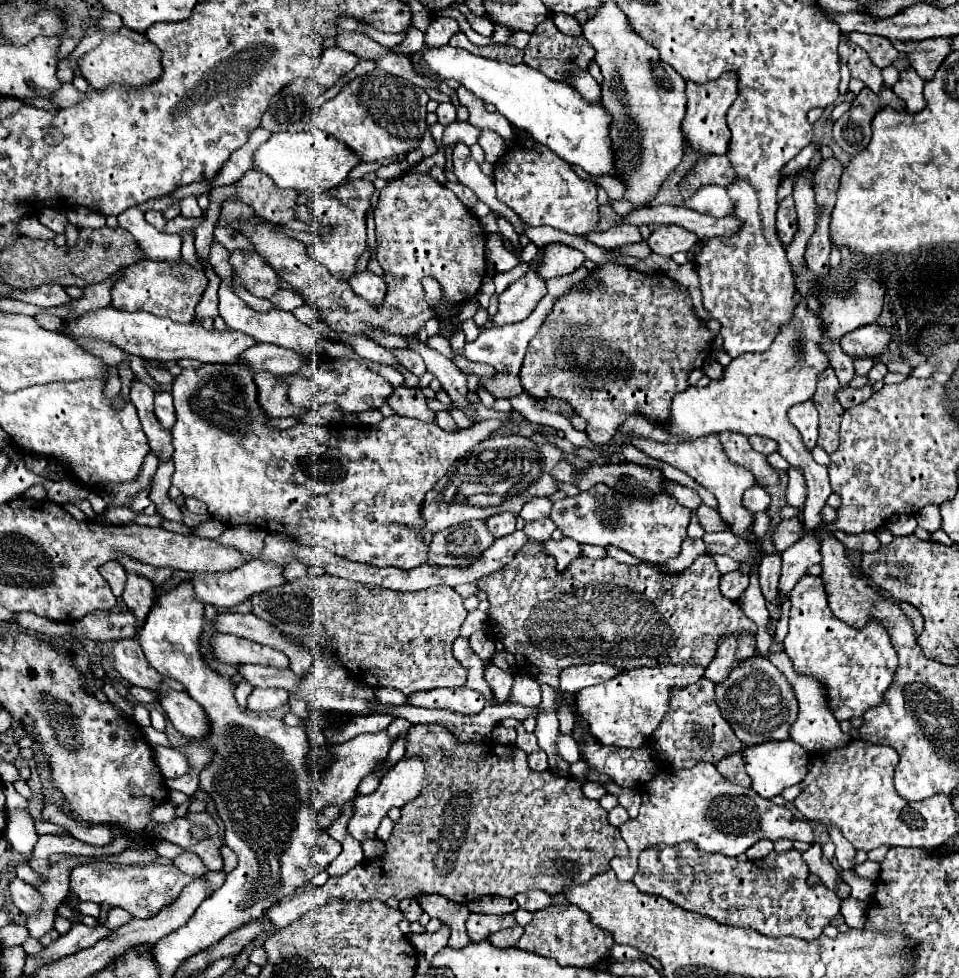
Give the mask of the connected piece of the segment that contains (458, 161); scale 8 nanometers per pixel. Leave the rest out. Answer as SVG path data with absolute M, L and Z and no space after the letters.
M456 143L454 145L452 163L454 163L454 175L458 177L460 183L464 183L466 187L470 187L478 195L478 199L490 207L492 213L504 217L514 227L514 231L518 235L524 235L526 233L526 225L518 219L518 215L508 205L500 203L496 199L496 189L492 187L492 179L486 177L480 171L480 167L478 167L476 161L472 161L470 149L464 143Z

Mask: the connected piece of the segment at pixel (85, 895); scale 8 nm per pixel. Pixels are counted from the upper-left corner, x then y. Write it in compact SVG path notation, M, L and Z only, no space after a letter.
M88 863L88 865L76 865L70 871L70 893L74 893L80 901L92 901L92 903L108 903L112 907L122 907L126 911L130 911L134 917L141 919L150 919L154 917L166 903L176 900L178 893L182 891L184 885L188 885L192 879L192 875L184 875L180 869L176 869L174 865L134 865L134 867L126 867L126 865L112 865L112 863Z

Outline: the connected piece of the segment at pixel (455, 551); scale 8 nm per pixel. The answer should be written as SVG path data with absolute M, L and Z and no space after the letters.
M468 521L460 525L452 525L448 529L442 529L434 535L430 543L428 559L434 565L446 565L446 567L460 567L468 565L478 555L488 549L494 543L494 537L488 533L484 521Z

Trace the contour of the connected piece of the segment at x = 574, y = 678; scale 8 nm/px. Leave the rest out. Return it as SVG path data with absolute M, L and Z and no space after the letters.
M590 663L590 665L568 667L560 673L560 691L578 693L584 687L600 685L608 679L614 679L618 673L620 673L620 669L614 665L608 665L608 663Z

